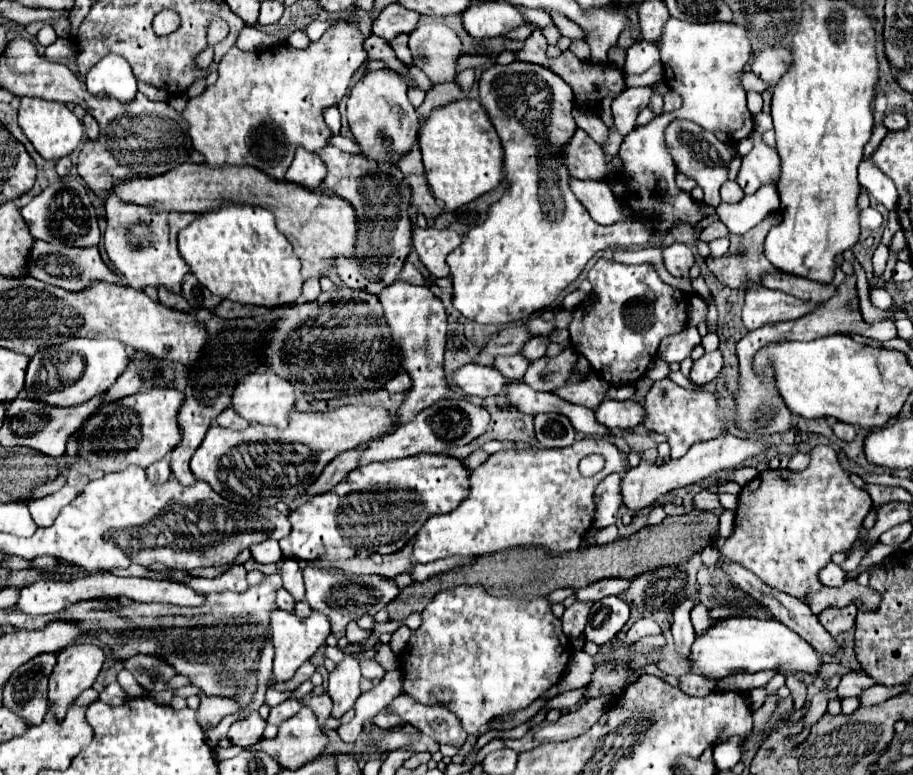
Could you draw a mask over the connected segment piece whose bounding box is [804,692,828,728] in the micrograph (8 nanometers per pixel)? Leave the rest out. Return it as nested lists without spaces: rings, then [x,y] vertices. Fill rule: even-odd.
[[[820,692],[812,698],[812,702],[808,702],[808,714],[804,716],[804,728],[810,728],[814,724],[814,720],[818,720],[824,712],[826,712],[826,704],[828,704],[828,694]]]

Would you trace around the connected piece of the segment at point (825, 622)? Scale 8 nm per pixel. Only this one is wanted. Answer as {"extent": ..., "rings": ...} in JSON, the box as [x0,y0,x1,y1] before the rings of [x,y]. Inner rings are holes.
{"extent":[818,604,856,636],"rings":[[[850,604],[842,610],[824,610],[820,616],[818,616],[820,624],[826,628],[826,632],[830,632],[832,636],[834,634],[840,634],[840,632],[846,632],[854,626],[854,620],[856,620],[856,606]]]}

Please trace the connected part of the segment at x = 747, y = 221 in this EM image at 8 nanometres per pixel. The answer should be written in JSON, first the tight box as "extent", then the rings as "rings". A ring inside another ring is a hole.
{"extent":[716,184,780,234],"rings":[[[764,184],[758,192],[744,196],[736,204],[722,202],[716,208],[718,218],[726,224],[730,234],[746,234],[758,222],[762,222],[770,212],[780,210],[780,200],[776,194],[776,184]]]}

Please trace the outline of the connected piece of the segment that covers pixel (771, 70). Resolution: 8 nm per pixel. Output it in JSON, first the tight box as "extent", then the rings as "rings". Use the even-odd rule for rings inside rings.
{"extent":[752,48,792,84],"rings":[[[766,48],[754,58],[752,72],[768,84],[778,84],[778,80],[788,72],[792,64],[792,52],[788,48]]]}

